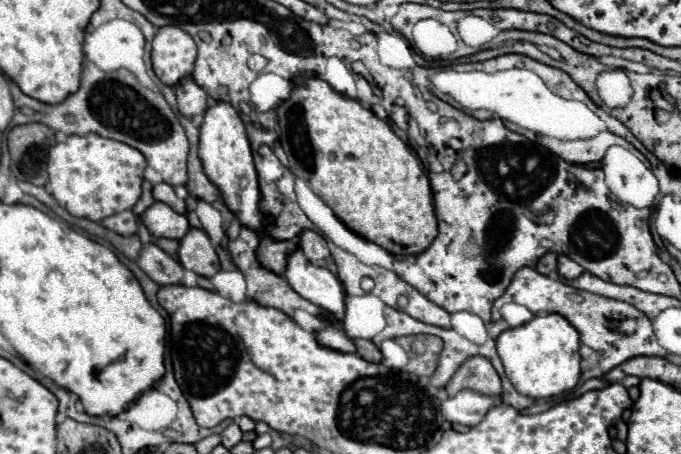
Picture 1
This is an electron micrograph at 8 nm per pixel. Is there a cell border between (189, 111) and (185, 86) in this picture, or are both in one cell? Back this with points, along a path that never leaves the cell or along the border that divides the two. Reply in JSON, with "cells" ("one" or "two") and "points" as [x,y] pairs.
{"cells":"one","points":[[195,100]]}

